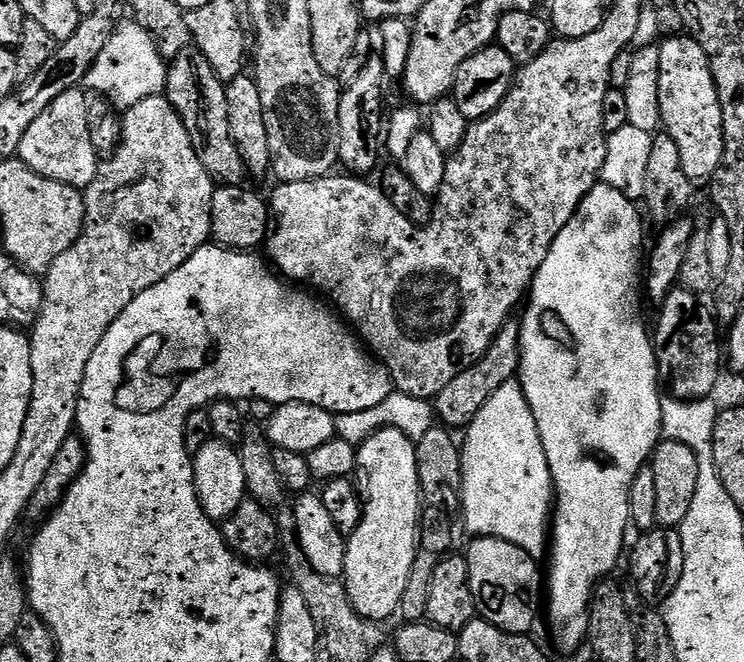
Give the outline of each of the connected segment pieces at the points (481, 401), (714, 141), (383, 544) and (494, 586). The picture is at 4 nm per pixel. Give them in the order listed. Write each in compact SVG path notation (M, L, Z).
M509 318L502 330L498 330L494 342L490 342L486 354L482 354L482 358L478 358L474 366L462 370L458 378L453 378L448 385L442 386L442 390L438 390L434 397L435 419L449 430L467 429L468 425L474 422L474 418L478 418L478 410L482 410L482 406L486 406L491 396L502 386L506 386L506 382L517 379L519 371L520 320Z
M687 34L672 36L661 43L661 73L658 81L658 105L661 106L660 123L663 131L678 142L678 154L682 158L682 170L686 178L690 178L693 186L711 185L714 174L722 162L724 153L724 123L722 122L722 102L718 98L718 90L714 86L714 74L710 70L710 62L706 50L698 46L698 42Z
M380 428L358 445L354 476L358 481L360 499L364 501L364 513L358 530L354 530L354 534L346 540L342 577L344 588L350 594L354 610L366 622L388 620L392 615L395 617L399 613L402 594L406 594L406 586L412 581L413 571L417 567L416 552L418 553L422 505L415 443L401 430Z
M477 536L466 549L468 565L470 566L470 590L474 590L474 602L479 619L498 626L498 630L506 630L506 634L529 635L536 624L536 619L542 616L542 568L537 560L522 546L514 546L514 542L506 542L493 536Z

